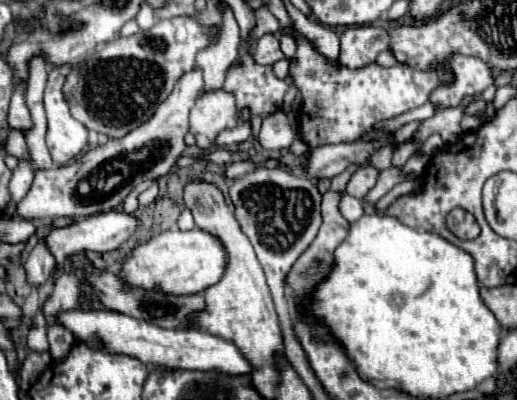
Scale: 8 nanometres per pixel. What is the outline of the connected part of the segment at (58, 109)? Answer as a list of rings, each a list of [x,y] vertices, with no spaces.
[[[48,65],[48,78],[44,91],[44,105],[47,105],[47,147],[57,165],[73,161],[87,147],[87,129],[71,117],[69,105],[61,93],[63,81],[71,67]]]

